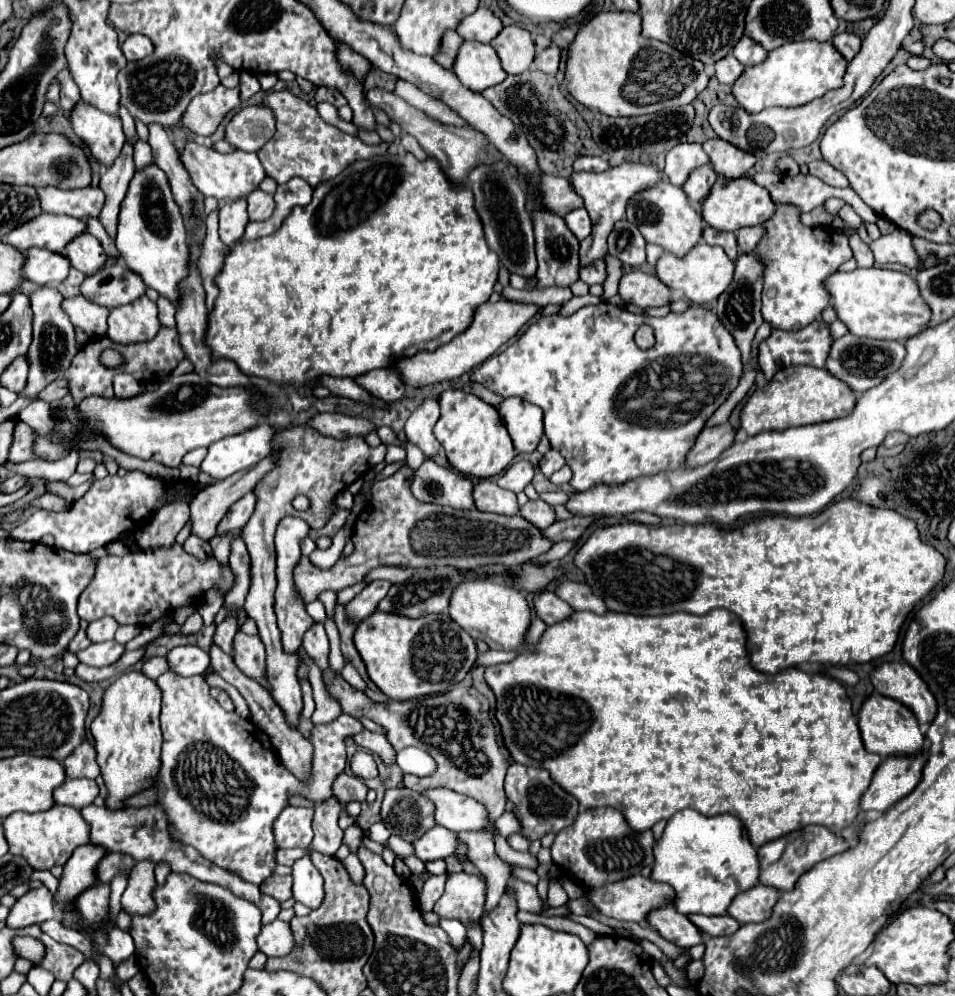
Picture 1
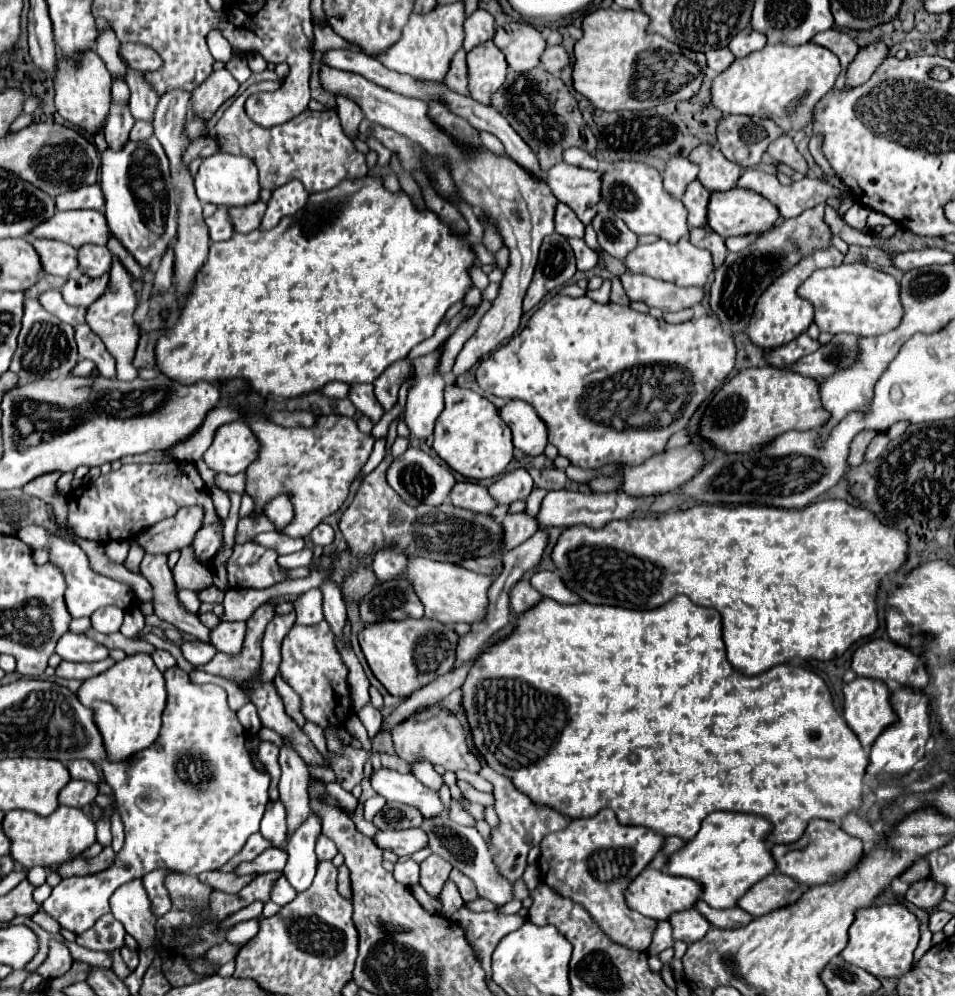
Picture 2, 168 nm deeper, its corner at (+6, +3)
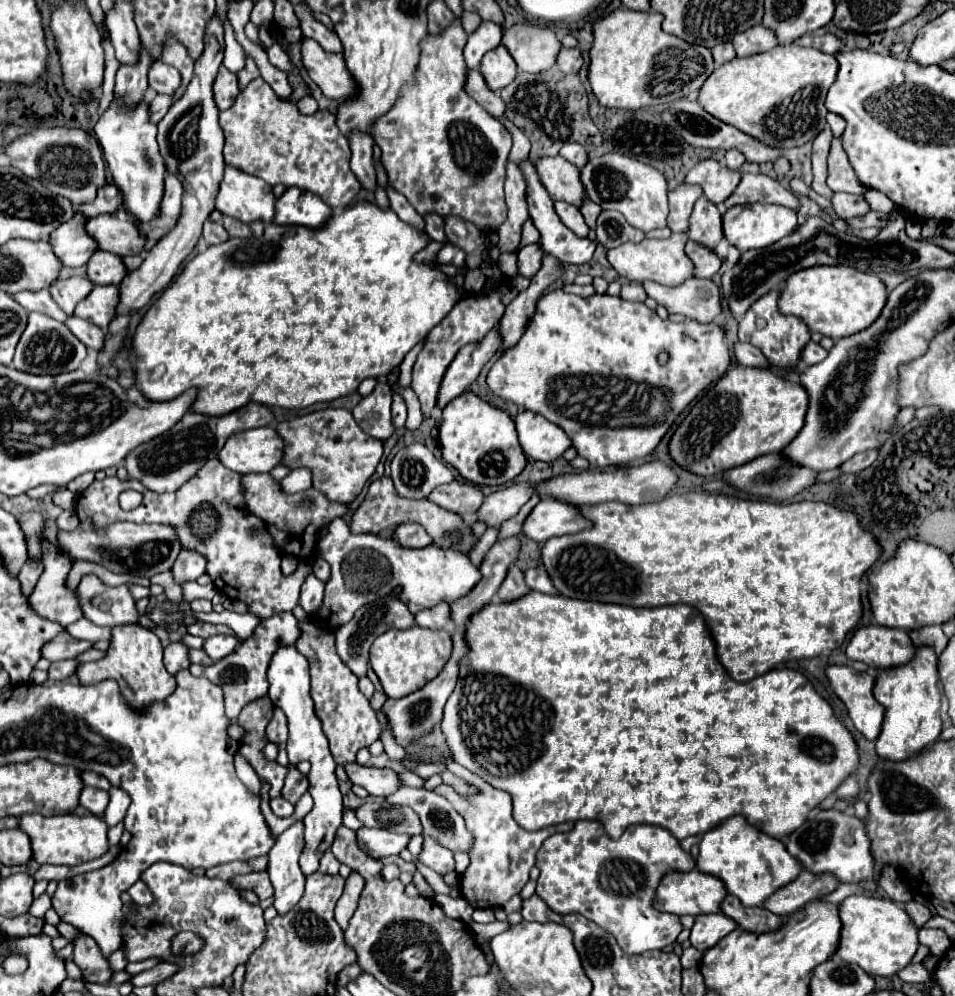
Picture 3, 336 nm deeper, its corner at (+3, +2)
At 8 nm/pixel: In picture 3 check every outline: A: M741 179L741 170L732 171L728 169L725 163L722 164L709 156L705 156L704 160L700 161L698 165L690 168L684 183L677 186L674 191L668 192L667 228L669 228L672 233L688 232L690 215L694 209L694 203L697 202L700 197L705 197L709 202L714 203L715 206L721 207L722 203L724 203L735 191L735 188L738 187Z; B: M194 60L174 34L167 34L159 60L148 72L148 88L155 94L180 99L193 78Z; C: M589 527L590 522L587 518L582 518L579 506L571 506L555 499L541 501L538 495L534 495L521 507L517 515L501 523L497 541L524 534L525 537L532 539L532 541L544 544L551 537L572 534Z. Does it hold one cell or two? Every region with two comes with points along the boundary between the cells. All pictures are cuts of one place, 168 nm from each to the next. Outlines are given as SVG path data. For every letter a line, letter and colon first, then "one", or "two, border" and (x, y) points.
A: two, border (684, 183), (696, 184), (701, 189), (702, 196)
B: two, border (159, 60), (167, 62), (180, 75), (181, 82), (172, 96)
C: two, border (540, 500), (522, 520), (522, 533)

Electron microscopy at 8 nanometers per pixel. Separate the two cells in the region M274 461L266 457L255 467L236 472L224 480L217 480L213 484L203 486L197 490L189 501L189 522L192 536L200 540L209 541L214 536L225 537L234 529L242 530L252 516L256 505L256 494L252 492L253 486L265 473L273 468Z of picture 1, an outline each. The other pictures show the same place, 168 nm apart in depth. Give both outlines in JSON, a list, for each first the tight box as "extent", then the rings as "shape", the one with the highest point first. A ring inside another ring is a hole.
[{"extent":[189,457,274,541],"shape":[[[266,457],[255,467],[245,469],[243,472],[236,472],[224,480],[217,480],[213,484],[203,486],[203,489],[197,490],[189,501],[189,522],[192,536],[200,540],[209,541],[216,536],[216,528],[220,520],[228,513],[230,506],[236,503],[238,499],[252,492],[253,486],[265,473],[273,468],[274,461],[271,457]]]},{"extent":[216,492,256,538],"shape":[[[250,492],[238,499],[236,503],[230,506],[228,513],[218,523],[216,536],[221,538],[228,536],[230,531],[234,531],[234,529],[242,530],[247,525],[250,516],[252,516],[255,505],[256,494],[254,492]]]}]

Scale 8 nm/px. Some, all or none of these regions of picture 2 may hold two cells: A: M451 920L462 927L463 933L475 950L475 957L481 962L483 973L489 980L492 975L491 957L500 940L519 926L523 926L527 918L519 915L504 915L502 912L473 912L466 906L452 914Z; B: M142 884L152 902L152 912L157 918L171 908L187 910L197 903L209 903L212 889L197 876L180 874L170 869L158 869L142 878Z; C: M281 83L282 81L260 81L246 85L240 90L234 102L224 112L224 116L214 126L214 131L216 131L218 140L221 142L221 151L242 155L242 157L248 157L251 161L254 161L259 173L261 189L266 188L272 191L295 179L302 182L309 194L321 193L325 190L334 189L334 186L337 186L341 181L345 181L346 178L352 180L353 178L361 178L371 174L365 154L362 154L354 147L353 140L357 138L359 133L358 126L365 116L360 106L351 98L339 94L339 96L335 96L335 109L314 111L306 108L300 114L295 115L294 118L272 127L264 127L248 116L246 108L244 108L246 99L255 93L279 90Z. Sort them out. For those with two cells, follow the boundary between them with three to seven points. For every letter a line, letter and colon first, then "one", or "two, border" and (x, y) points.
A: one
B: two, border (171, 871), (166, 876), (164, 885), (173, 907)
C: two, border (336, 109), (342, 130), (352, 140)

